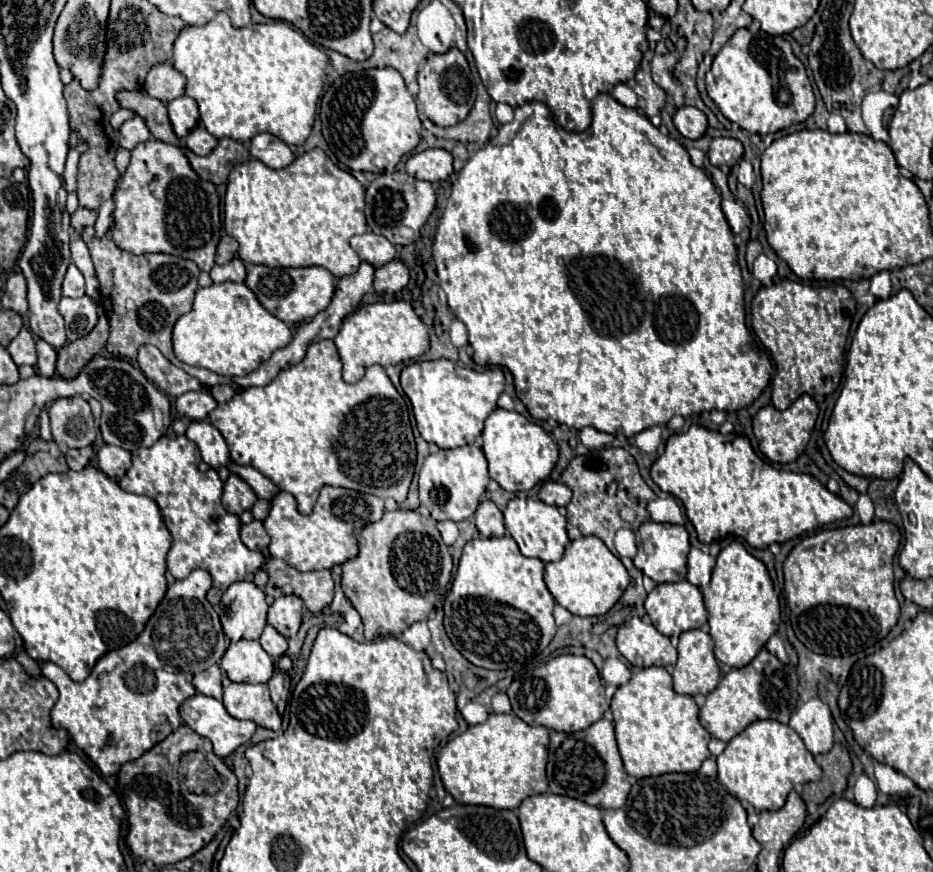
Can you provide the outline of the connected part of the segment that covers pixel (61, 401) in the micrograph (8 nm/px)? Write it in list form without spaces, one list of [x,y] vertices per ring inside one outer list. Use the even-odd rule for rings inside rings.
[[[79,394],[69,398],[57,398],[49,406],[51,416],[51,434],[53,440],[67,448],[91,446],[97,428],[91,414],[91,406]]]

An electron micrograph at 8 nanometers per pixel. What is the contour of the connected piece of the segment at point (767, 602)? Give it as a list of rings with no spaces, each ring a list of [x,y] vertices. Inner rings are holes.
[[[739,540],[731,542],[717,556],[717,564],[711,582],[703,590],[703,598],[707,606],[711,638],[715,640],[715,658],[731,668],[743,668],[749,664],[779,628],[779,596],[773,590],[769,572],[765,564],[749,554]]]

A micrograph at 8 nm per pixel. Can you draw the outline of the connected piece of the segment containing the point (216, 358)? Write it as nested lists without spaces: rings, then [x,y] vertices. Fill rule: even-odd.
[[[223,282],[223,284],[211,284],[207,288],[199,288],[195,294],[193,310],[189,314],[183,314],[173,326],[173,352],[177,360],[229,378],[245,376],[257,370],[261,362],[269,360],[269,356],[277,348],[287,346],[289,340],[291,340],[291,330],[287,328],[287,324],[271,316],[243,282]]]

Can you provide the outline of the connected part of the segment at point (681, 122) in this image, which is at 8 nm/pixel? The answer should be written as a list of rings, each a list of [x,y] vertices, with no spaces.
[[[693,106],[677,108],[677,112],[673,116],[673,124],[685,138],[691,138],[691,140],[701,138],[707,130],[705,114],[699,108],[693,108]]]

